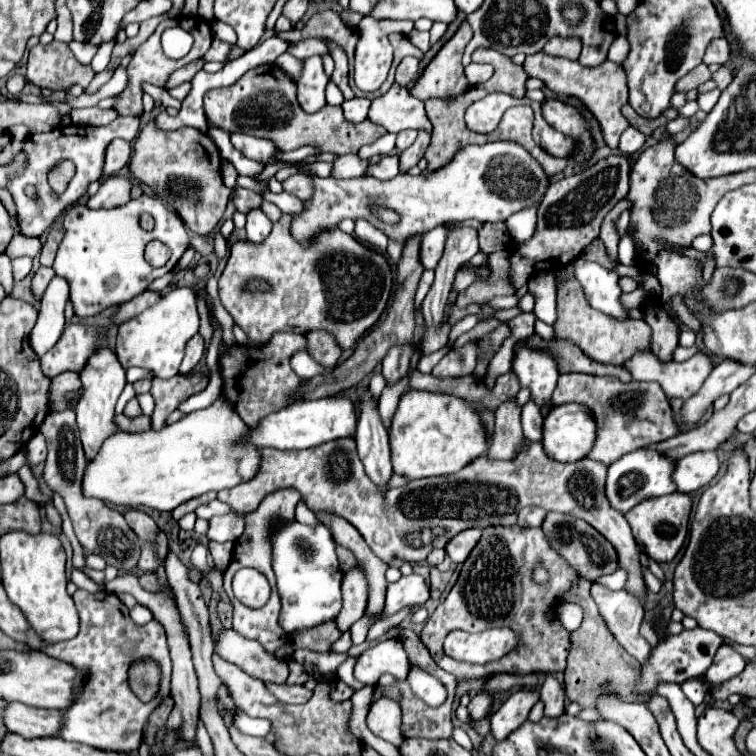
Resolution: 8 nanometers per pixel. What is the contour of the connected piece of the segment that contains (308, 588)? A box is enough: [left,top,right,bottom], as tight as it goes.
[272,523,342,635]

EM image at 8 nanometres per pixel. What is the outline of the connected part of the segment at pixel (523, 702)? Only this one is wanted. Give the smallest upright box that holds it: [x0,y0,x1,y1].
[490,689,540,741]

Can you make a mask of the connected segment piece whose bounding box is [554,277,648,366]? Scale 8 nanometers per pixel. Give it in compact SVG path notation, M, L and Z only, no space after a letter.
M560 277L560 291L558 291L558 319L556 319L556 337L562 339L572 339L580 349L592 357L594 361L600 363L612 363L612 365L621 366L622 361L626 361L628 355L636 349L648 349L648 323L646 321L620 321L610 315L604 315L588 305L584 299L584 293L580 289L580 283L570 277L562 279Z

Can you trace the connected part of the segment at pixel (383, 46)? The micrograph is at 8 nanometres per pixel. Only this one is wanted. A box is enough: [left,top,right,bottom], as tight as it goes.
[354,17,414,91]

